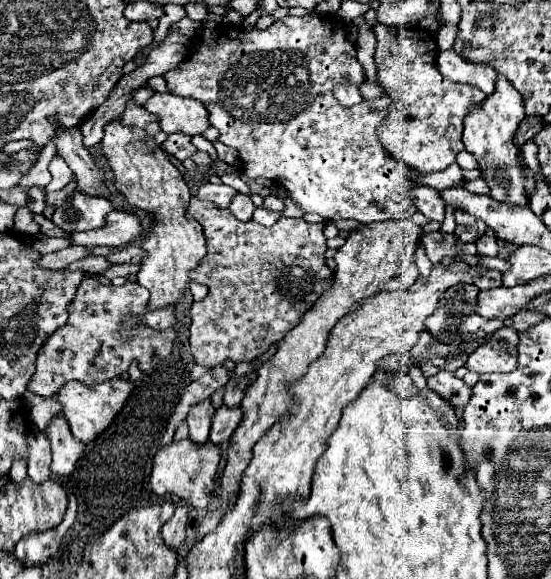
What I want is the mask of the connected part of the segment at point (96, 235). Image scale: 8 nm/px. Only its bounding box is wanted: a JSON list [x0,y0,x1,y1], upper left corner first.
[69,211,141,247]

